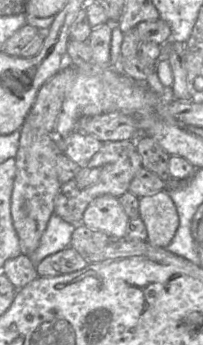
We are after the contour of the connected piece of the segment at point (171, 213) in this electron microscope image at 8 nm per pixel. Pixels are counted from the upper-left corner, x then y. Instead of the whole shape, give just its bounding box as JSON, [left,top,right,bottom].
[139,191,179,248]

